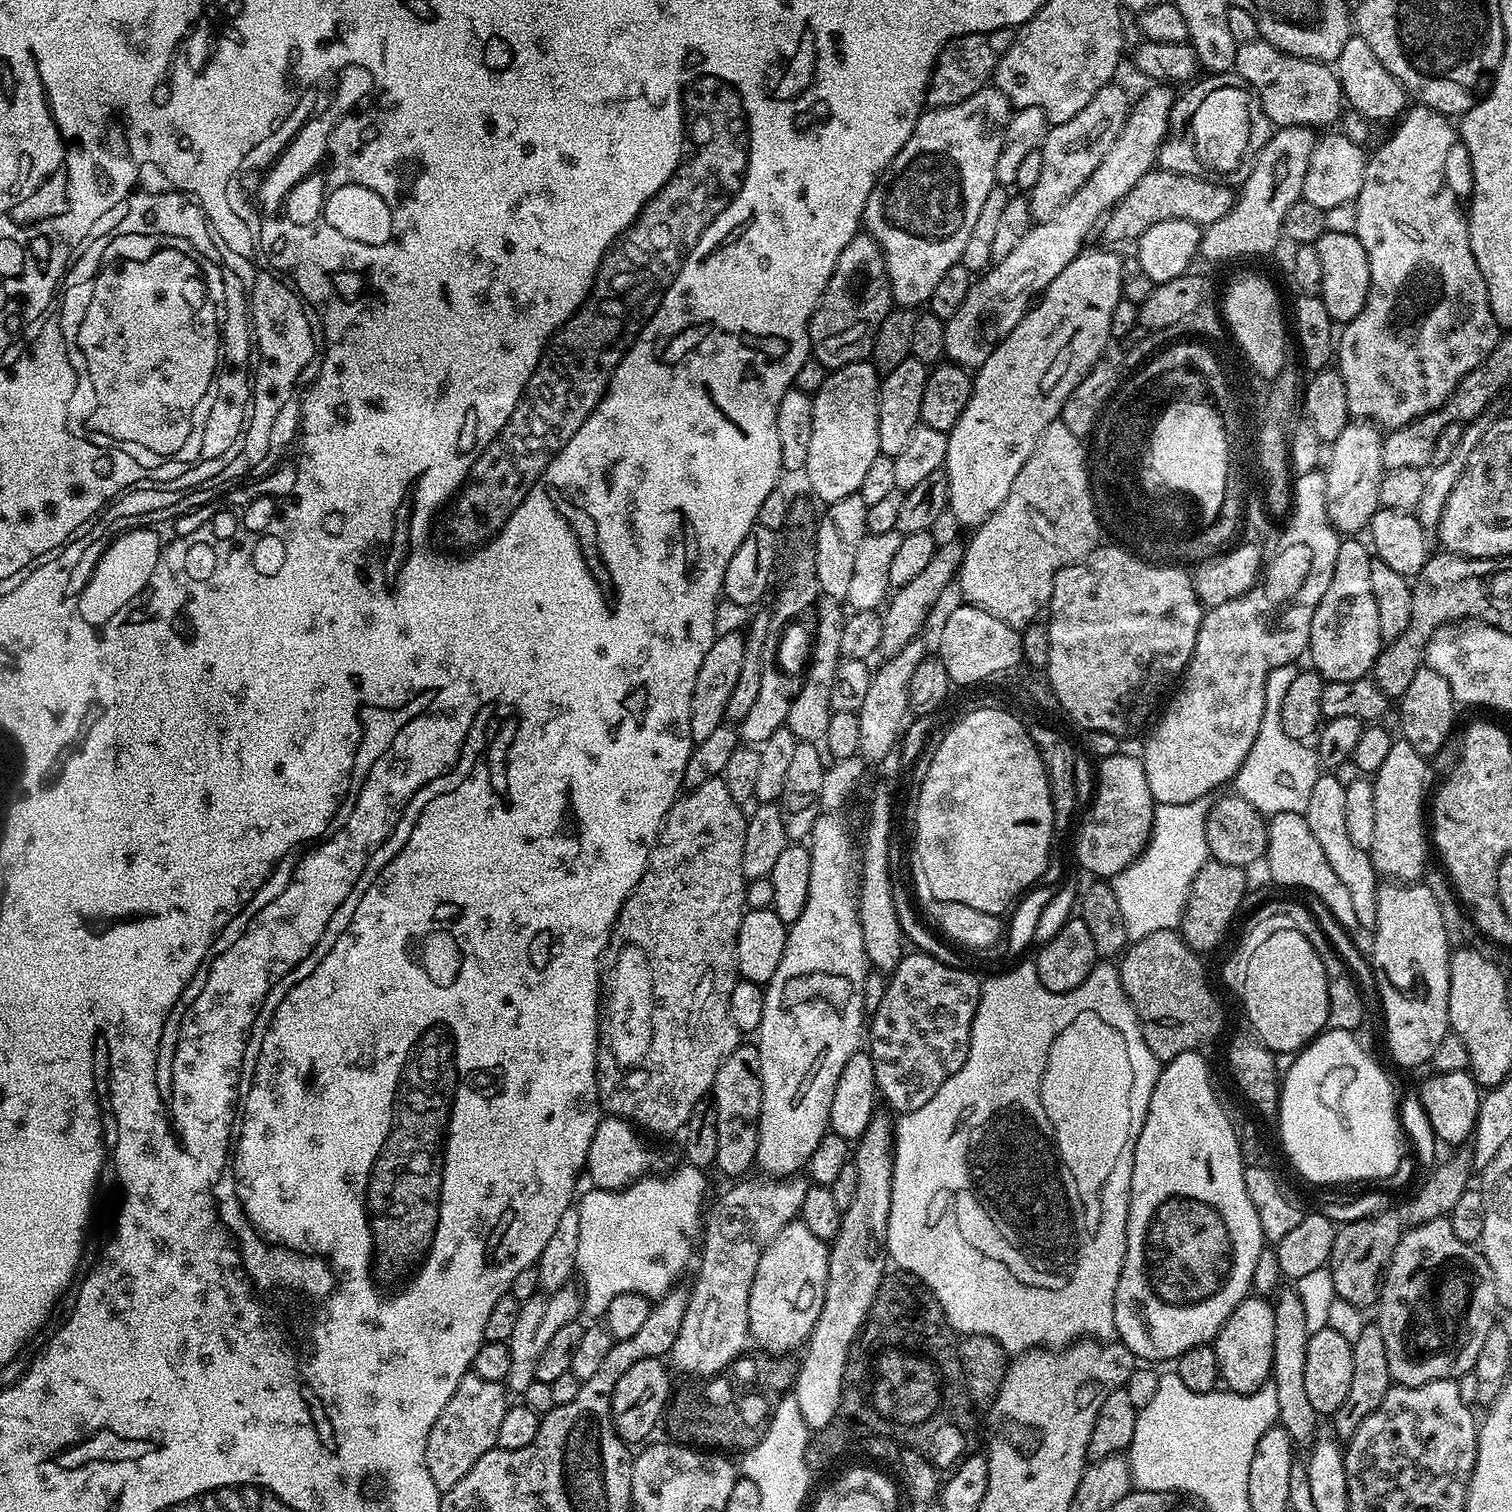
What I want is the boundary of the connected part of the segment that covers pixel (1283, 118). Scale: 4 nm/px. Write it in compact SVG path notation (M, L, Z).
M1258 39L1236 46L1234 72L1255 90L1269 125L1276 128L1306 124L1313 130L1324 130L1320 128L1335 125L1342 115L1340 80L1327 63L1291 56Z

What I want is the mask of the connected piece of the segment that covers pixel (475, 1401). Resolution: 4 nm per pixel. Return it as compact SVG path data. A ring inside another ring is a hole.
M471 1370L462 1382L458 1382L458 1390L450 1394L450 1402L446 1402L426 1438L426 1470L430 1470L430 1478L434 1478L434 1486L438 1486L442 1494L448 1492L454 1482L460 1481L482 1454L497 1447L498 1426L508 1407L510 1393L503 1383L478 1378L478 1374Z

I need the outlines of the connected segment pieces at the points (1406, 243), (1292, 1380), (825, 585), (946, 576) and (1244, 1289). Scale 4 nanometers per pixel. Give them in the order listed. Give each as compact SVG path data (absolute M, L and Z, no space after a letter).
M1412 106L1403 113L1396 126L1396 133L1373 156L1371 153L1367 157L1368 165L1362 178L1362 190L1354 201L1358 214L1354 234L1358 242L1362 242L1362 250L1366 250L1368 255L1370 290L1366 306L1362 306L1362 310L1350 323L1343 325L1341 332L1344 333L1341 336L1339 333L1338 336L1338 371L1342 374L1342 382L1346 382L1346 406L1349 417L1369 421L1384 430L1401 428L1406 422L1427 412L1433 412L1435 408L1441 408L1450 398L1452 391L1462 382L1462 378L1466 378L1466 374L1470 374L1470 370L1477 368L1490 354L1490 350L1494 350L1502 335L1502 329L1490 310L1482 270L1478 270L1478 262L1474 262L1474 250L1470 250L1468 221L1462 208L1460 212L1459 206L1456 205L1456 196L1448 185L1448 155L1451 154L1452 147L1458 144L1458 132L1453 121L1432 108Z
M1283 1292L1274 1300L1274 1362L1270 1380L1277 1388L1279 1427L1288 1431L1293 1445L1308 1446L1318 1435L1318 1413L1314 1406L1310 1406L1310 1397L1306 1394L1306 1346L1310 1331L1306 1326L1305 1309L1298 1292Z
M859 494L847 496L846 498L838 498L838 502L827 505L820 516L820 521L814 524L814 570L818 578L818 586L821 593L829 600L846 601L846 589L850 586L850 577L854 570L854 553L858 550L858 542L862 542L862 538L868 532L866 526L866 514L868 513L868 504L862 502Z
M952 540L946 543L943 541L937 547L934 557L930 558L930 563L927 564L926 568L908 582L906 586L893 591L881 615L882 637L876 651L868 659L869 668L873 670L879 668L919 635L917 633L924 624L930 604L934 603L943 594L951 580L953 583L959 573L963 556L964 547L961 541Z
M1200 1052L1178 1054L1178 1058L1167 1061L1161 1067L1160 1077L1157 1078L1154 1086L1154 1094L1150 1094L1146 1122L1138 1134L1138 1142L1134 1150L1130 1202L1126 1218L1126 1258L1122 1264L1122 1274L1114 1296L1114 1326L1119 1343L1129 1348L1140 1362L1156 1362L1152 1360L1172 1362L1177 1356L1194 1346L1212 1344L1224 1323L1230 1318L1230 1314L1234 1314L1236 1307L1244 1301L1245 1296L1252 1292L1254 1265L1258 1262L1258 1254L1266 1247L1260 1219L1254 1210L1254 1202L1250 1202L1250 1194L1246 1194L1245 1166L1242 1154L1239 1152L1238 1140L1234 1138L1233 1129L1228 1128L1228 1120L1224 1120L1220 1108L1216 1108L1216 1100L1212 1092L1208 1092L1210 1075L1206 1059Z

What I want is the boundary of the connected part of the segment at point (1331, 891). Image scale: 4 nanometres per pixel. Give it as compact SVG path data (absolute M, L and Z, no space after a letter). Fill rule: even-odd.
M1283 812L1268 820L1268 854L1270 874L1278 885L1285 884L1288 888L1309 888L1311 895L1319 898L1329 908L1334 918L1347 930L1357 927L1354 905L1350 902L1350 893L1342 883L1338 874L1326 862L1326 854L1322 854L1322 846L1306 826L1306 818L1299 812Z

